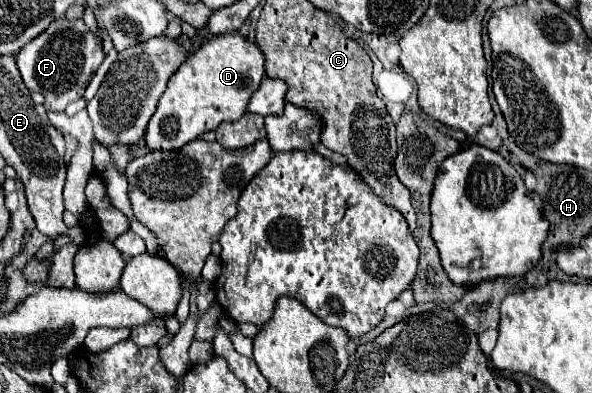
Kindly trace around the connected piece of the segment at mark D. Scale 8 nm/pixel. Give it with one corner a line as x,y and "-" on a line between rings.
236,32
212,36
210,40
206,40
206,44
202,42
200,48
194,50
194,54
190,54
186,58
186,64
182,64
182,68
178,68
178,72
168,80
166,92
160,96
158,108
146,128
146,136
144,136
146,146
150,150
158,150
158,152
180,150
188,142
200,138
204,132
212,132
222,122
240,120
240,116
246,112
246,106
248,106
252,94
258,90
262,78
264,78
264,56
256,48
256,44
248,42
246,38
242,38

